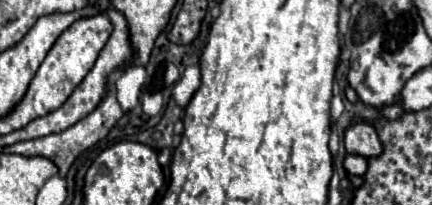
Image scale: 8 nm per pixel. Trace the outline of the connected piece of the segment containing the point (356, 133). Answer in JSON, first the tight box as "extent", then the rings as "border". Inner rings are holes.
{"extent":[344,122,382,160],"border":[[[362,122],[362,124],[354,124],[346,130],[348,134],[348,142],[344,138],[344,144],[346,144],[346,152],[348,154],[354,154],[354,156],[364,156],[366,160],[368,158],[374,158],[374,156],[380,156],[382,154],[382,142],[374,130],[374,126]]]}

